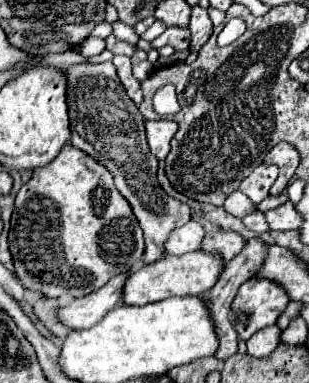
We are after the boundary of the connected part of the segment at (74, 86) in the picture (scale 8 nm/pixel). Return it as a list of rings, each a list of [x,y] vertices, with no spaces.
[[[81,62],[69,68],[61,68],[67,78],[67,106],[71,120],[71,144],[87,152],[93,160],[103,164],[115,180],[115,188],[129,202],[139,226],[145,234],[143,262],[149,264],[163,256],[163,242],[177,228],[191,220],[189,206],[169,198],[157,178],[157,158],[151,156],[145,138],[145,118],[139,116],[139,108],[127,96],[113,62]]]

